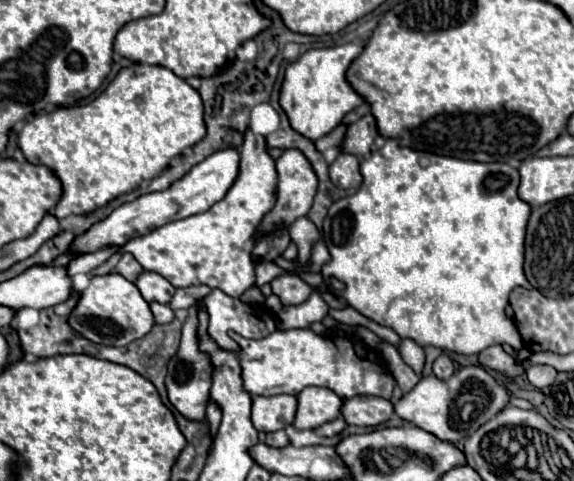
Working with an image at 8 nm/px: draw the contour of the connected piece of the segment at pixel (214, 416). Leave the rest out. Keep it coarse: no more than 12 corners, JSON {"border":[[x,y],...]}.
{"border":[[208,401],[206,421],[210,425],[210,437],[218,431],[222,409],[216,401]]}

